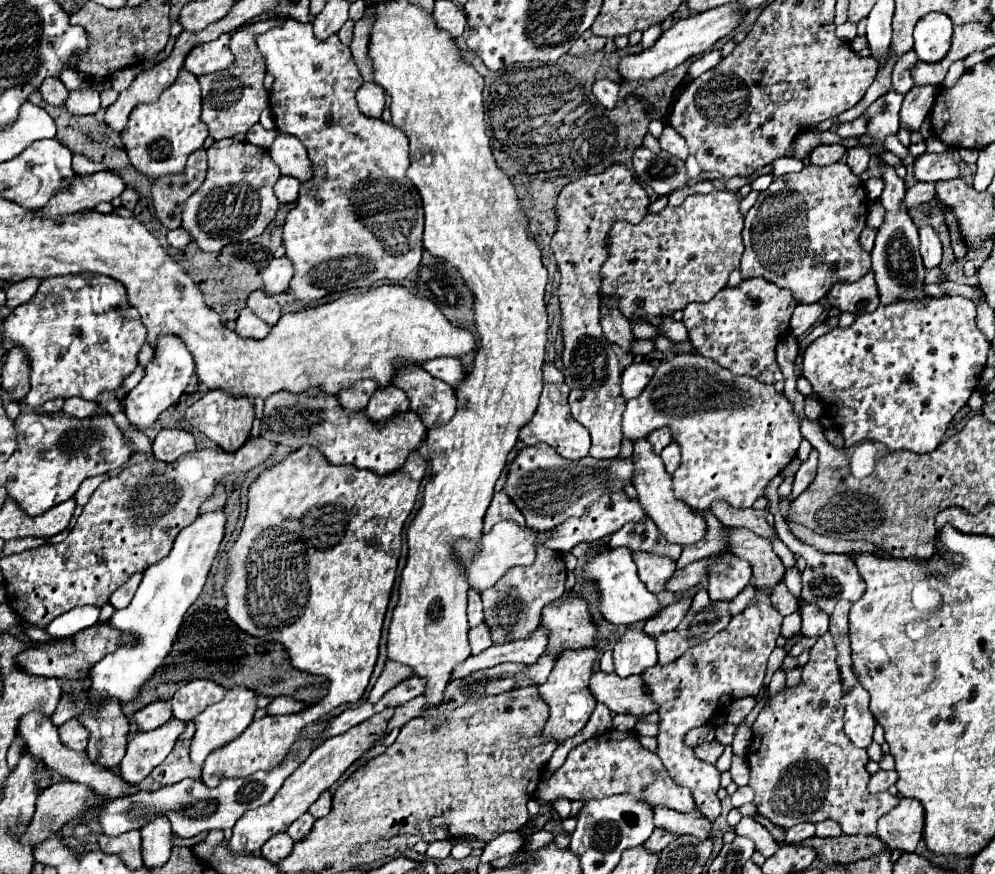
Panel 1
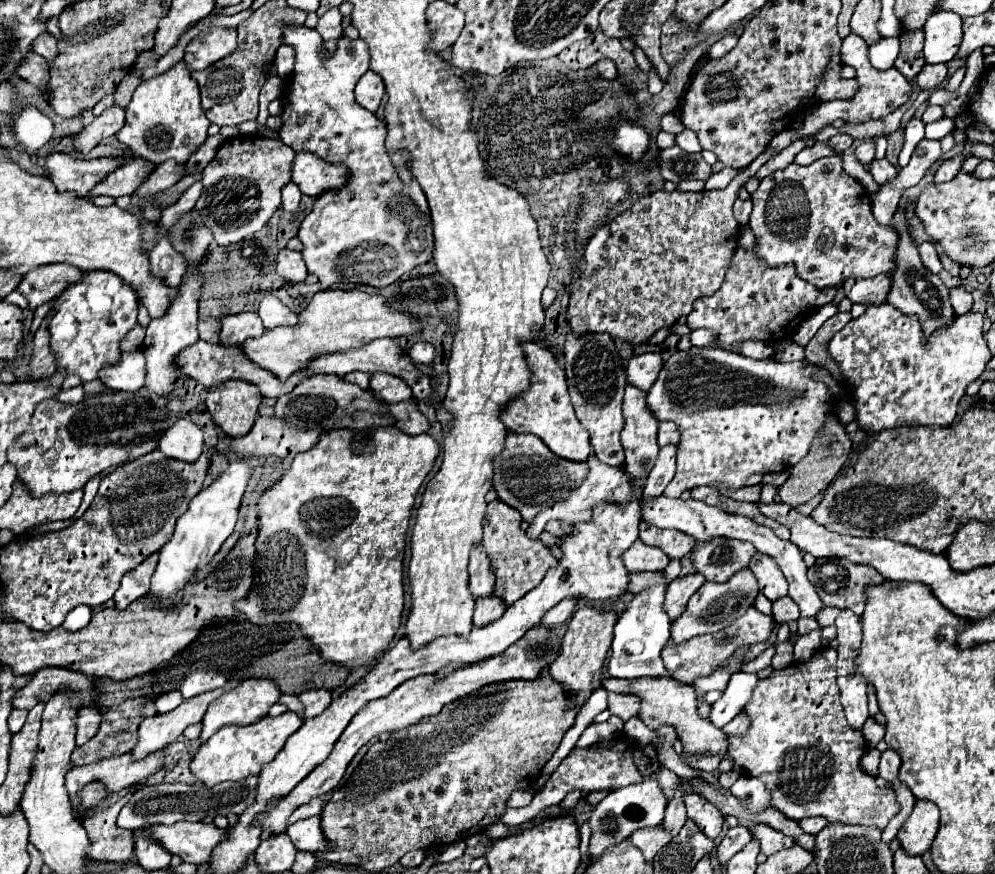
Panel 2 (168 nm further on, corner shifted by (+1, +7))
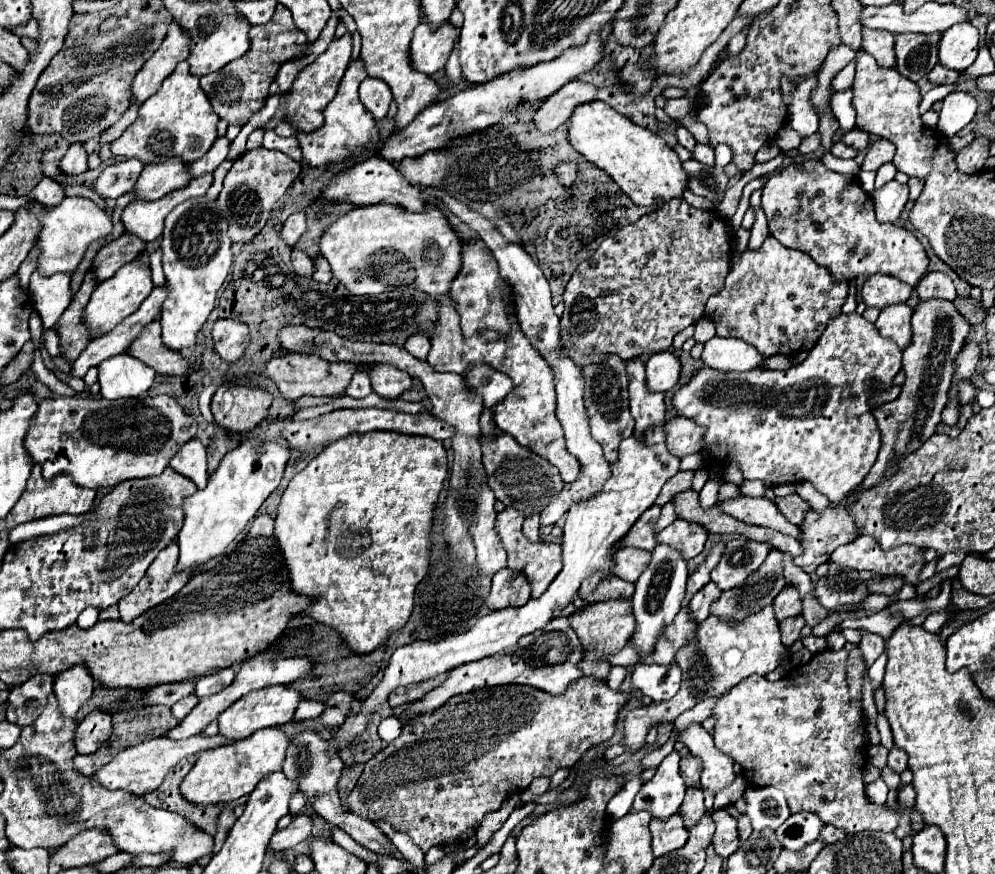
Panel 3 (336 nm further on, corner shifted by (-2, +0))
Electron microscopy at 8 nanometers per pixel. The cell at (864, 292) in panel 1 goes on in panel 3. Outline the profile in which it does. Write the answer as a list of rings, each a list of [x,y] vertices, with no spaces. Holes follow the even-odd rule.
[[[871,275],[863,287],[861,287],[861,299],[867,307],[889,307],[889,305],[899,305],[905,303],[911,297],[913,287],[907,283],[901,283],[895,277],[889,275]]]

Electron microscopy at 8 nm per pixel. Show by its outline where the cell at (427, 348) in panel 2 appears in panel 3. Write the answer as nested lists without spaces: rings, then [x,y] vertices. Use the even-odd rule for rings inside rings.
[[[413,335],[413,337],[407,339],[407,343],[405,343],[405,349],[407,349],[413,357],[423,359],[423,361],[427,359],[429,347],[431,347],[431,341],[429,341],[429,337],[425,337],[425,335]]]

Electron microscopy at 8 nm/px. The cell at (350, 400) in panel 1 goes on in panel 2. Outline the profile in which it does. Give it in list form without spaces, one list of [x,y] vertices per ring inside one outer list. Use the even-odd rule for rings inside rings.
[[[352,372],[352,374],[348,374],[344,380],[350,382],[350,384],[360,386],[360,388],[364,388],[364,390],[368,390],[368,384],[370,384],[370,376],[364,374],[364,372]]]

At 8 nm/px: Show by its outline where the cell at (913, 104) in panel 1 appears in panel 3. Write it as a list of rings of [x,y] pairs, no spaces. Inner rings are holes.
[[[935,65],[933,71],[927,75],[927,79],[931,83],[935,83],[935,85],[951,85],[951,83],[957,83],[959,73],[957,71],[951,71],[951,69],[943,67],[943,65]]]

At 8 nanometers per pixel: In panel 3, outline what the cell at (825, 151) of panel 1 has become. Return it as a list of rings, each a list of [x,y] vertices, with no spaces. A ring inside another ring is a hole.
[[[853,129],[853,131],[845,133],[841,141],[847,143],[849,147],[855,147],[855,151],[863,151],[863,149],[867,149],[867,145],[869,145],[869,133],[859,131],[859,129]]]

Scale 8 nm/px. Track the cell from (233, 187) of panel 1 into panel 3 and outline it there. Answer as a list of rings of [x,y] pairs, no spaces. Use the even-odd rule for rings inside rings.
[[[265,147],[245,151],[239,159],[233,161],[233,167],[225,175],[223,189],[217,197],[219,211],[223,211],[223,217],[229,223],[227,233],[231,235],[233,243],[251,241],[267,225],[275,203],[285,195],[285,191],[297,179],[299,171],[301,165],[295,159],[287,157],[281,151],[269,151]]]

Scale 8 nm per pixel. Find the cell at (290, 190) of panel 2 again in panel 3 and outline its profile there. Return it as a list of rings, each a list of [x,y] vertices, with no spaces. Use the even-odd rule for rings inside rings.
[[[295,211],[289,215],[289,219],[283,225],[283,239],[285,243],[291,247],[299,241],[299,237],[305,233],[305,213],[303,211]]]

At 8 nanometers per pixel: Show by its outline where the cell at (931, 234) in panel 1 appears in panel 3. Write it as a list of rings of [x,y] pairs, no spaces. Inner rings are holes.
[[[931,271],[927,273],[919,285],[917,285],[917,297],[919,299],[931,299],[931,297],[939,297],[939,299],[955,299],[955,285],[953,281],[939,271]]]

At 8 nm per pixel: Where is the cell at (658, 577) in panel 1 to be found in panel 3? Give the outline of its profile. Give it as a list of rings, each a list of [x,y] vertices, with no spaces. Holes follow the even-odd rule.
[[[635,547],[619,549],[617,555],[615,555],[613,575],[621,577],[623,581],[635,583],[639,579],[639,575],[647,569],[647,563],[649,561],[651,561],[651,551],[635,549]]]

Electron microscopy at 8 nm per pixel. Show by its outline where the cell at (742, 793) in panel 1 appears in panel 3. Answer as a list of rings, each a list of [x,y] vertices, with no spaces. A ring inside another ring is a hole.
[[[747,787],[745,791],[745,815],[749,817],[753,831],[777,829],[791,813],[781,789],[777,787]]]

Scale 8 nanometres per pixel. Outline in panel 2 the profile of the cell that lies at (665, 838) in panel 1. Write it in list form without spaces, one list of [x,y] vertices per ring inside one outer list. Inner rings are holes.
[[[678,790],[676,794],[674,794],[674,798],[668,802],[668,808],[666,808],[666,816],[664,816],[664,822],[662,822],[662,826],[668,830],[668,832],[672,832],[672,834],[678,834],[680,832],[680,828],[686,824],[686,808],[684,808],[684,800],[682,800],[682,796],[684,796],[684,790]]]

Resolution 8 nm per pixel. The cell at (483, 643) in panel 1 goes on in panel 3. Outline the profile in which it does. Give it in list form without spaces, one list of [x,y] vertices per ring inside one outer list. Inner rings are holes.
[[[505,567],[493,577],[493,585],[487,597],[487,609],[499,611],[507,607],[525,605],[531,599],[529,593],[531,593],[531,587],[527,579]]]

